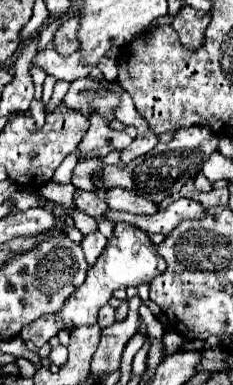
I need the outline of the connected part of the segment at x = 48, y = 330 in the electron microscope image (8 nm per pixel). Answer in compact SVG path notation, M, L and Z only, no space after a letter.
M116 223L114 235L108 241L104 253L98 257L96 265L88 269L86 281L80 285L80 289L76 289L76 293L72 293L72 297L64 305L64 315L62 313L56 313L54 317L40 317L34 323L26 325L20 331L20 337L24 341L32 339L40 347L50 337L54 337L58 329L62 329L62 323L64 323L64 327L70 325L70 323L74 327L80 327L80 325L96 325L98 309L108 303L108 299L112 297L112 291L116 291L116 289L128 289L128 287L138 287L142 283L150 283L154 277L162 275L164 269L166 269L166 261L158 255L156 245L150 241L150 237L148 237L146 231L138 229L132 223Z

